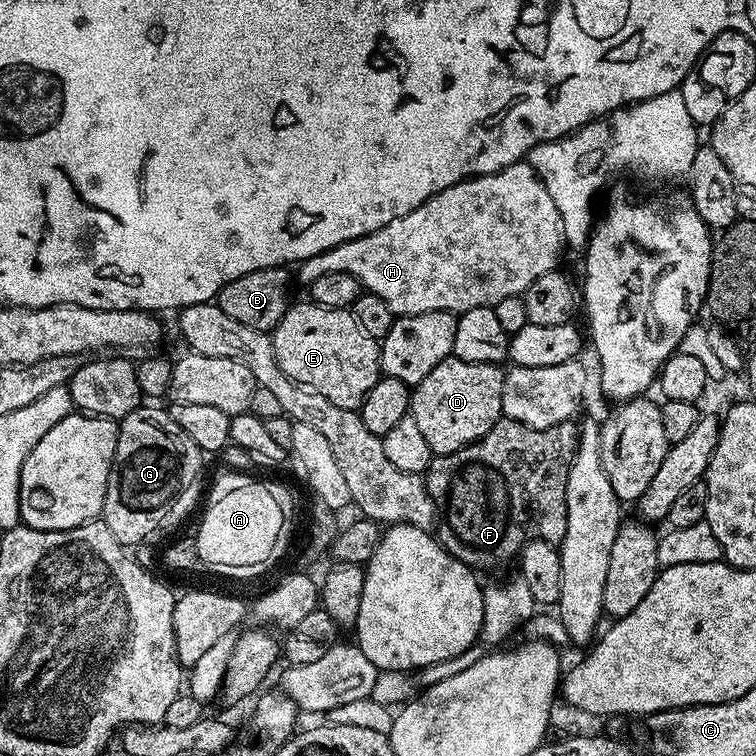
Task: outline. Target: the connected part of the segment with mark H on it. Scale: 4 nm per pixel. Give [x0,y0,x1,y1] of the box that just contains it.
[294,162,565,317]

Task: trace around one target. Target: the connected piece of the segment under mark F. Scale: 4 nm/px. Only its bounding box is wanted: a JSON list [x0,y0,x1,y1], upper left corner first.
[423,418,578,570]

